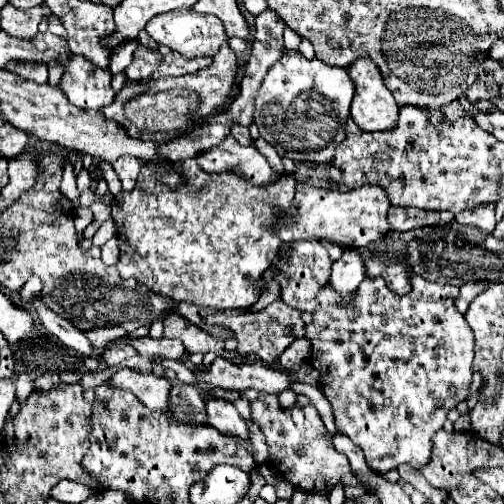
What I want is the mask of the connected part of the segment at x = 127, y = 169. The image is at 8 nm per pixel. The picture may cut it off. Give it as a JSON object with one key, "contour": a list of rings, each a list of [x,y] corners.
{"contour":[[[124,155],[114,163],[114,169],[116,169],[116,173],[118,173],[120,181],[122,181],[122,189],[132,191],[134,185],[136,185],[136,177],[138,177],[138,173],[142,169],[140,161],[136,161],[136,157]]]}

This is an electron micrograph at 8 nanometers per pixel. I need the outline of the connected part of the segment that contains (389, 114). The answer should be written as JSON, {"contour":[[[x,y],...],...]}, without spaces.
{"contour":[[[368,57],[356,59],[348,67],[348,73],[356,85],[350,107],[354,123],[368,133],[394,129],[398,121],[398,105],[384,85],[378,65]]]}

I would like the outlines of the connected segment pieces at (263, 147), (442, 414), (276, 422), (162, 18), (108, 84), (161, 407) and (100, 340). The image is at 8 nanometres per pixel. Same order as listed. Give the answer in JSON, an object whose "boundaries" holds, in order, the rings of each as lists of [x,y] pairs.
{"boundaries":[[[[258,139],[258,141],[254,143],[254,147],[266,157],[268,163],[272,163],[272,167],[274,167],[278,173],[284,173],[284,175],[288,173],[288,171],[284,169],[284,165],[282,165],[282,157],[278,155],[278,151],[276,151],[272,145],[268,145],[264,139]]],[[[416,275],[412,279],[412,291],[408,295],[396,295],[392,291],[388,291],[386,283],[382,277],[374,277],[374,279],[364,279],[362,285],[356,291],[354,303],[342,303],[340,295],[326,285],[324,289],[320,289],[318,293],[318,301],[320,307],[314,311],[314,319],[312,323],[306,325],[306,339],[312,343],[312,357],[310,363],[314,369],[320,371],[320,387],[326,395],[326,399],[332,403],[334,409],[334,417],[336,417],[336,427],[340,433],[348,435],[362,451],[366,457],[366,463],[370,465],[370,469],[374,469],[376,473],[388,473],[392,469],[398,469],[400,465],[408,463],[414,469],[422,469],[428,461],[430,461],[430,451],[432,451],[432,437],[438,429],[442,429],[446,415],[452,407],[456,407],[460,401],[466,401],[470,395],[470,383],[472,383],[472,359],[474,359],[474,337],[472,337],[472,329],[466,323],[464,315],[458,313],[454,299],[458,297],[458,287],[452,285],[436,285],[430,281],[424,281],[420,275]]],[[[260,393],[256,401],[250,403],[252,421],[260,427],[268,445],[268,463],[284,475],[294,487],[328,495],[328,491],[342,481],[344,485],[360,485],[360,481],[350,471],[348,459],[338,453],[332,445],[332,435],[324,429],[324,423],[314,405],[282,407],[278,397]]],[[[176,9],[176,11],[156,15],[156,17],[152,17],[152,21],[148,21],[146,31],[156,43],[170,47],[172,51],[180,53],[186,59],[214,57],[218,53],[220,45],[228,43],[228,35],[224,33],[222,21],[212,15],[200,15],[194,9]]],[[[72,55],[58,85],[70,103],[80,109],[100,109],[114,101],[112,75],[80,55]]],[[[124,367],[116,371],[108,383],[118,389],[132,391],[146,407],[154,411],[168,411],[166,401],[170,393],[170,383],[164,377],[156,377],[154,373],[142,373],[142,371]]],[[[98,327],[98,329],[92,329],[86,333],[86,337],[90,339],[90,343],[94,347],[102,347],[104,343],[118,339],[118,337],[124,337],[124,335],[126,335],[126,331],[120,327]]]]}

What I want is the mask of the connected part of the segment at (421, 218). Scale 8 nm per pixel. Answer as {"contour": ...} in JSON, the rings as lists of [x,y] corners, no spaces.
{"contour":[[[390,207],[388,221],[392,229],[416,229],[416,227],[428,227],[428,225],[452,225],[456,217],[448,211],[420,211],[420,209],[402,209],[402,207]]]}

